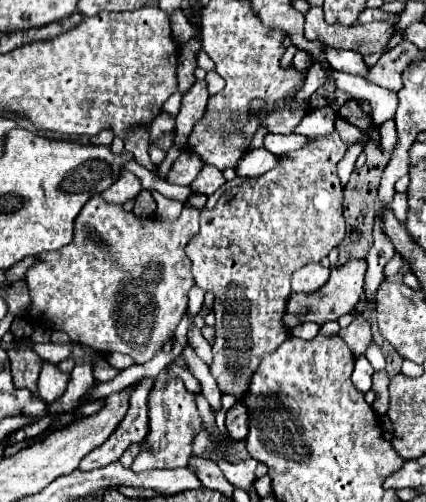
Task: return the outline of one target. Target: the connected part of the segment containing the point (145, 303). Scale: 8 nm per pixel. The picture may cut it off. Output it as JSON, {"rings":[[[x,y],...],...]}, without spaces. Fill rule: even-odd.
{"rings":[[[93,195],[75,219],[73,243],[61,251],[37,255],[37,261],[27,269],[25,283],[31,295],[29,315],[53,331],[67,333],[71,343],[89,347],[97,353],[121,351],[137,365],[143,365],[161,351],[187,311],[187,293],[195,281],[185,245],[197,231],[197,209],[185,207],[177,221],[163,221],[157,217],[137,217],[135,213],[127,213],[121,205],[105,203],[101,195]]]}

